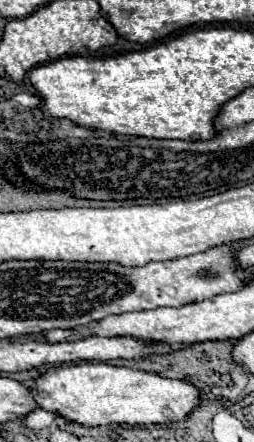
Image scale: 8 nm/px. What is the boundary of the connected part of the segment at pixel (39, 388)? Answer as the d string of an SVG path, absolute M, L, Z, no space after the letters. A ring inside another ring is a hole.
M86 362L54 368L36 380L34 396L40 408L64 414L66 420L84 426L102 424L166 424L188 416L202 398L200 388L180 378L164 378L154 372Z

